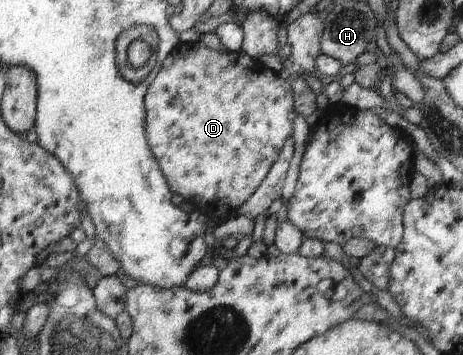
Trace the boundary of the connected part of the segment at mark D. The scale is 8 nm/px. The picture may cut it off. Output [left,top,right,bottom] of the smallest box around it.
[144,42,297,224]

